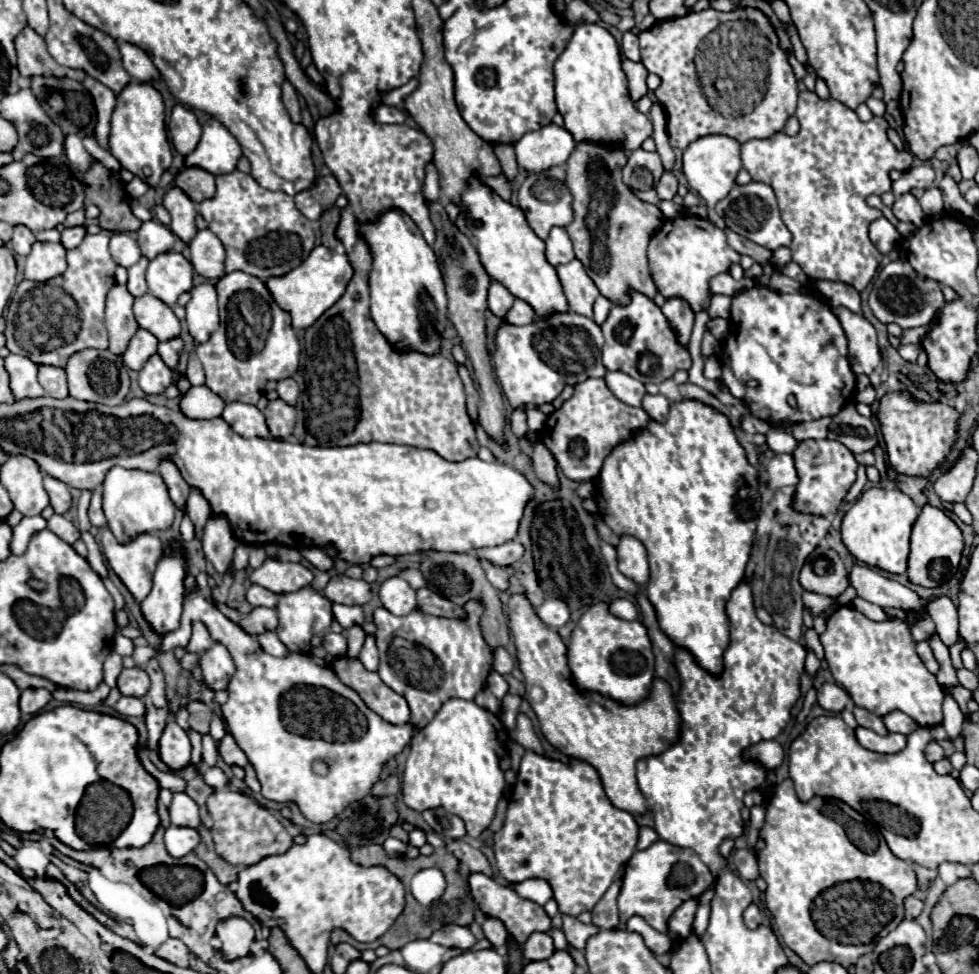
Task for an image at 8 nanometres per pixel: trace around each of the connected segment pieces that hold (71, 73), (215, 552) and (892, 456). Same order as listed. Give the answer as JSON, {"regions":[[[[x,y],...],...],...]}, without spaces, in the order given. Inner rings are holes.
{"regions":[[[[24,27],[16,37],[16,53],[18,53],[18,71],[22,77],[70,77],[76,81],[84,81],[86,73],[78,69],[68,69],[58,65],[46,49],[44,39],[30,27]]],[[[224,517],[220,519],[208,519],[204,527],[204,537],[202,537],[202,547],[206,559],[214,565],[214,569],[220,575],[226,575],[232,567],[232,557],[238,541],[234,539],[228,521]]],[[[886,393],[880,399],[878,423],[884,437],[884,447],[888,453],[888,463],[908,477],[930,477],[934,469],[940,469],[946,455],[958,437],[960,413],[950,405],[940,405],[938,401],[916,401],[908,393]]]]}

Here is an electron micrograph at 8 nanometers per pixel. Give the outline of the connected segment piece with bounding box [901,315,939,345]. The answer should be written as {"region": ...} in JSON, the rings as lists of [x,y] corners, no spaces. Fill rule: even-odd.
{"region":[[[935,315],[935,317],[931,320],[928,325],[924,325],[922,327],[917,327],[913,329],[904,330],[901,335],[901,345],[909,344],[909,343],[920,343],[924,338],[924,335],[938,323],[939,317]]]}

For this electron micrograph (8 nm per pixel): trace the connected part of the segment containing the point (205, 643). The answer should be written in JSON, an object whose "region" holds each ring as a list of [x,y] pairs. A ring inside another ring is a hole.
{"region":[[[194,621],[192,623],[192,637],[190,637],[190,643],[184,647],[188,653],[204,653],[206,649],[210,649],[214,643],[214,639],[210,637],[208,629],[204,623],[200,621]]]}

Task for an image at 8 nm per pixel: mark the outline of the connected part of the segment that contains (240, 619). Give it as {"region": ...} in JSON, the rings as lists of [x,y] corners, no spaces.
{"region":[[[254,607],[250,613],[234,615],[234,623],[240,625],[248,635],[258,637],[264,631],[274,631],[278,625],[278,617],[274,609],[268,607]]]}

